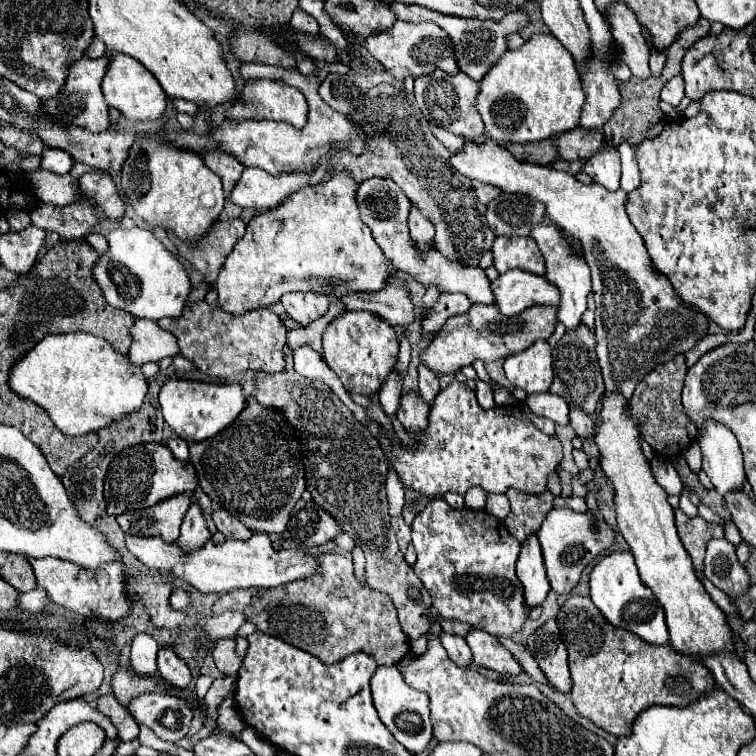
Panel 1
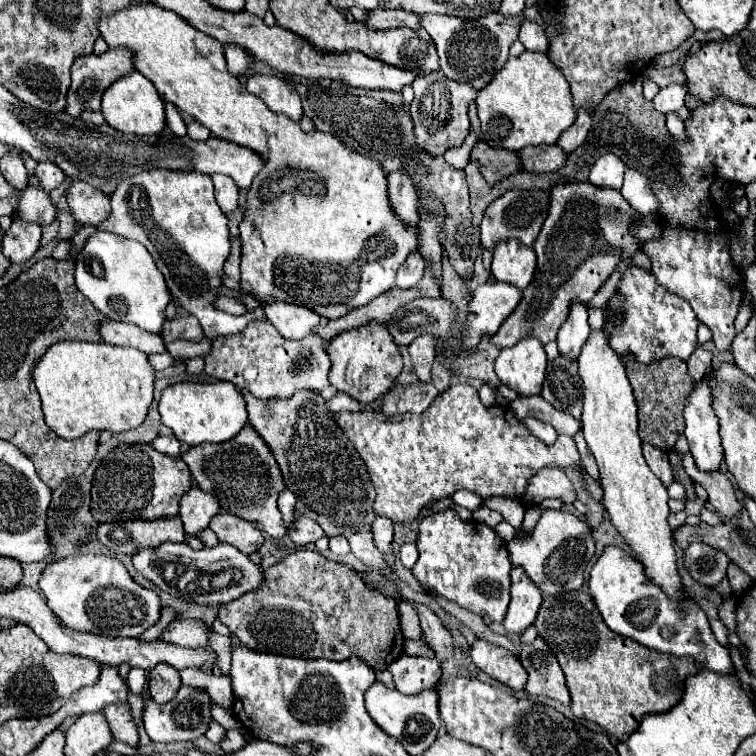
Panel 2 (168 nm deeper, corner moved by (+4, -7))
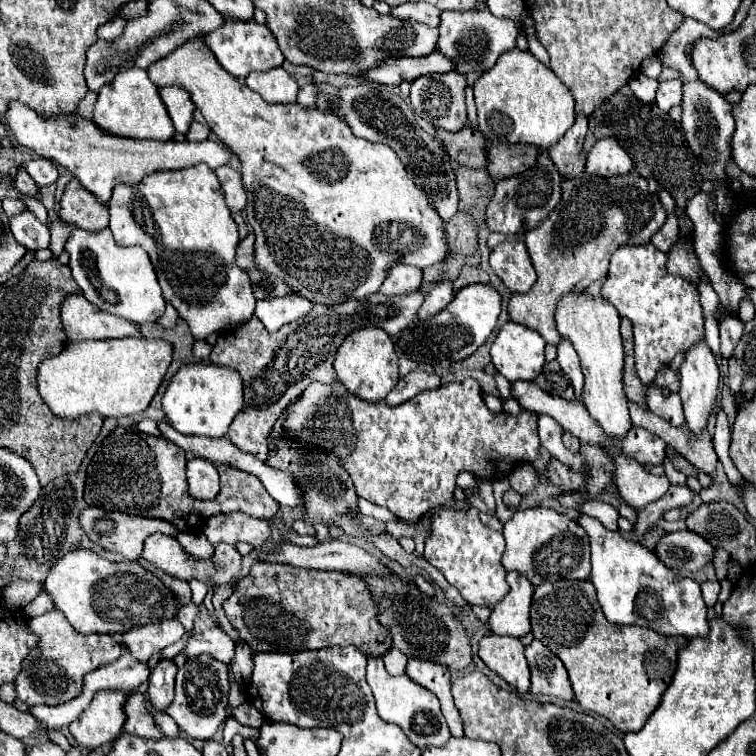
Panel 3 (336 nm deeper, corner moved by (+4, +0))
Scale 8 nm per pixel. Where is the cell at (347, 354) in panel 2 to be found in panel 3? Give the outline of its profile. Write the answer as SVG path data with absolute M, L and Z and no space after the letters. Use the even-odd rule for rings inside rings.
M364 327L350 333L338 347L334 369L338 379L350 393L370 403L384 401L386 393L390 393L390 389L394 389L394 385L398 383L398 357L394 343L390 335L386 335L378 327Z

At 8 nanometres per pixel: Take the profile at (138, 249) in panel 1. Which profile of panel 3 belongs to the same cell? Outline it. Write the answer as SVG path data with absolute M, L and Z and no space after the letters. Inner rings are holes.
M76 229L66 243L70 255L72 277L82 289L84 297L100 311L124 317L138 325L156 323L164 315L166 301L156 279L156 271L150 263L148 253L140 245L120 247L116 245L110 229L84 231Z

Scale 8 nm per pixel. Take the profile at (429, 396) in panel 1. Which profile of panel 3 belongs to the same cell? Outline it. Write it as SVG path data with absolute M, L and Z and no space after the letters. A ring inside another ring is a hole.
M440 281L438 285L432 287L432 291L426 295L424 305L418 311L418 321L426 321L434 315L438 315L450 301L454 299L452 283L450 281Z

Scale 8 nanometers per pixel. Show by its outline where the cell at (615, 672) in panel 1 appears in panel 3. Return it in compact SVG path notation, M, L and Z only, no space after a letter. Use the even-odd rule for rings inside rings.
M590 581L538 585L532 597L530 623L534 637L562 659L580 707L610 719L622 733L644 727L672 683L680 649L688 645L686 637L666 637L636 625L612 625L606 621Z

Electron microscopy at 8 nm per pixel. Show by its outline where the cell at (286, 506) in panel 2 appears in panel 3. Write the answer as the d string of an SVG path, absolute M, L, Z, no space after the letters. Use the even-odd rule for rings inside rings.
M414 291L410 295L392 295L392 297L382 293L372 293L370 297L358 301L346 301L334 307L314 305L314 309L306 317L302 317L302 321L284 325L276 333L268 333L262 321L254 315L250 321L246 321L246 325L220 335L216 345L212 347L210 361L214 365L236 369L244 379L244 409L230 425L228 431L230 441L238 449L252 453L262 463L266 463L268 459L266 439L276 419L282 415L284 407L294 397L302 395L302 391L310 383L318 381L330 385L336 379L332 363L342 339L354 329L366 325L382 327L388 335L400 335L416 319L422 301L424 301L422 291Z

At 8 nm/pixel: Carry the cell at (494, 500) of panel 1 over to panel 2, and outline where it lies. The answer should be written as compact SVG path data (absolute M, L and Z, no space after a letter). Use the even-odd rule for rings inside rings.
M488 498L488 500L484 500L484 504L492 510L498 510L504 516L504 520L508 524L512 524L514 528L522 526L526 506L520 500L516 500L516 498Z

